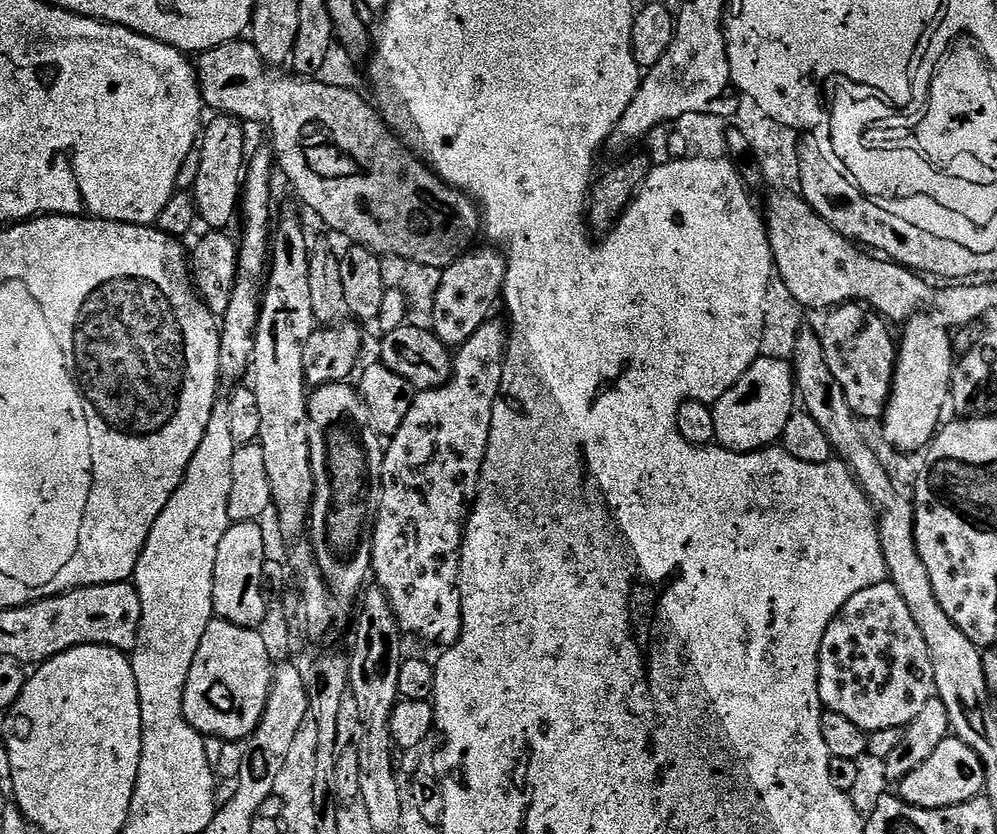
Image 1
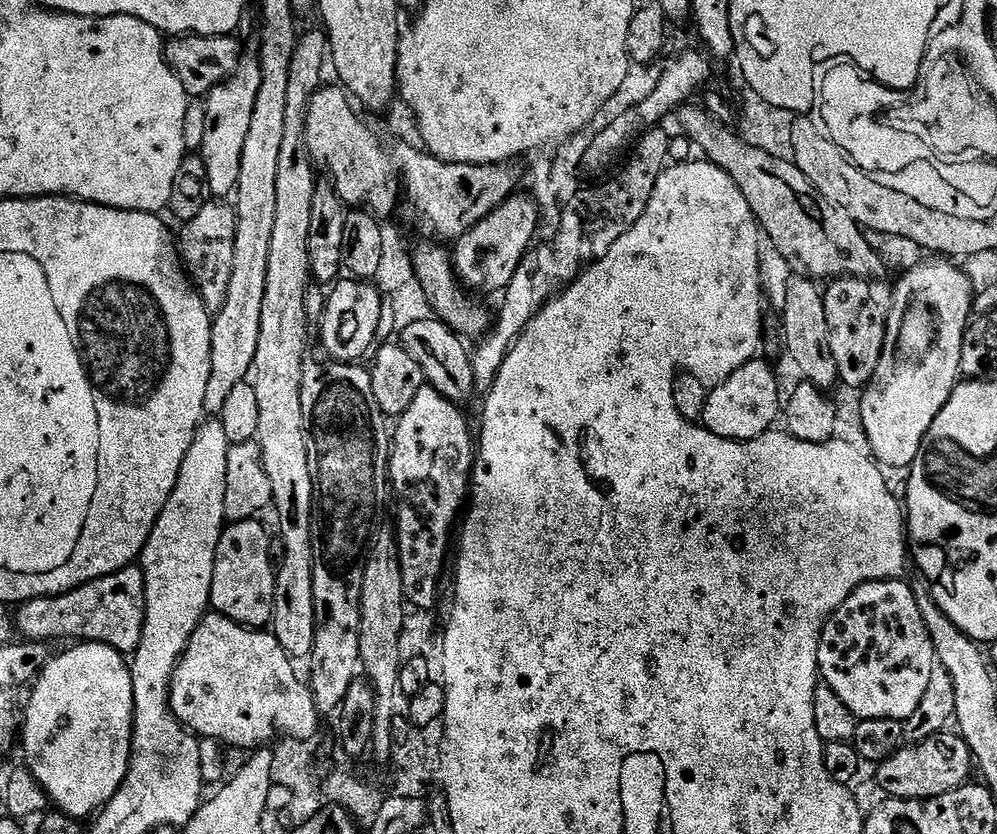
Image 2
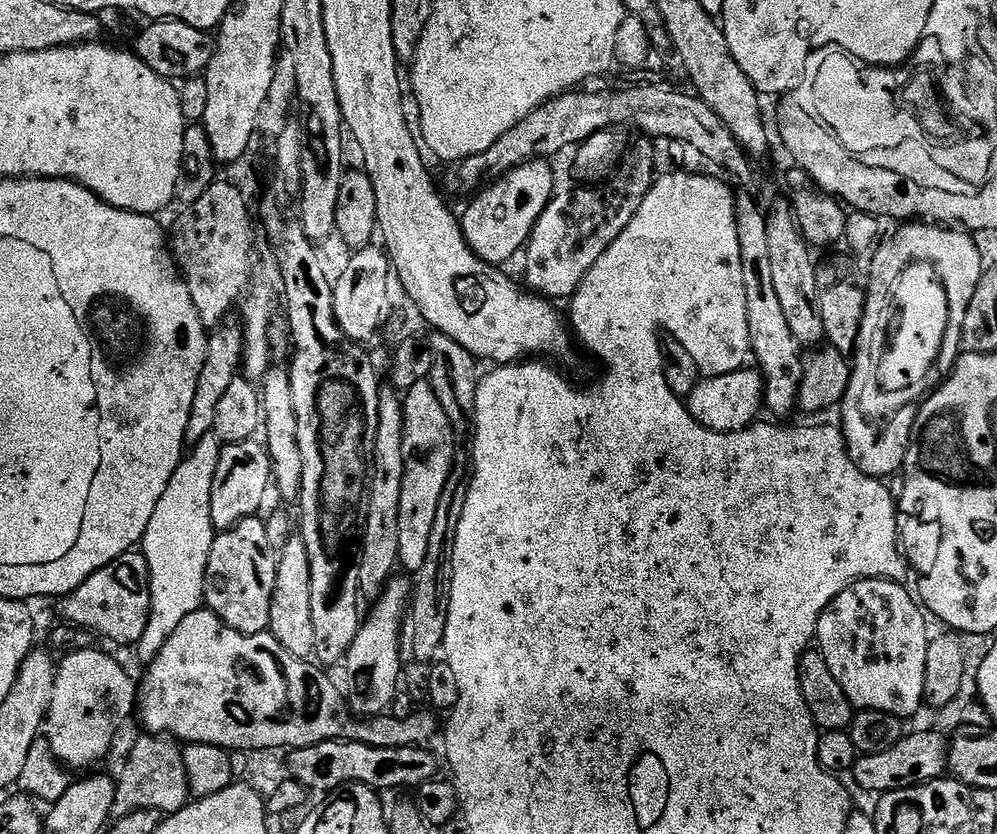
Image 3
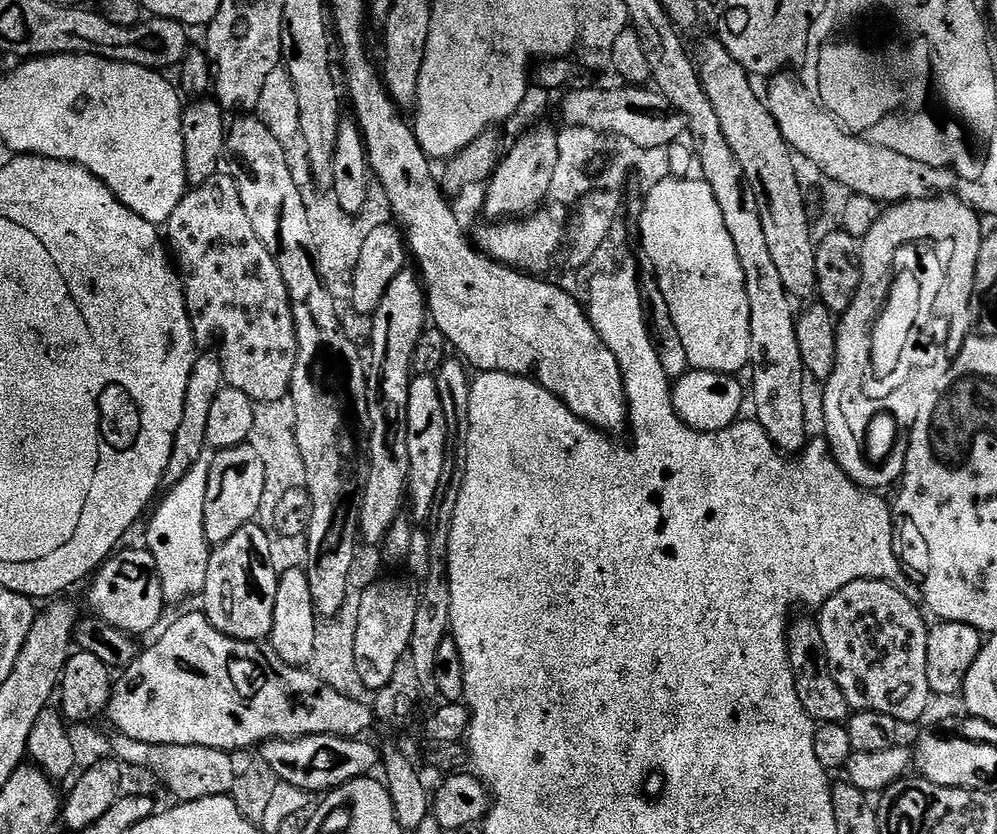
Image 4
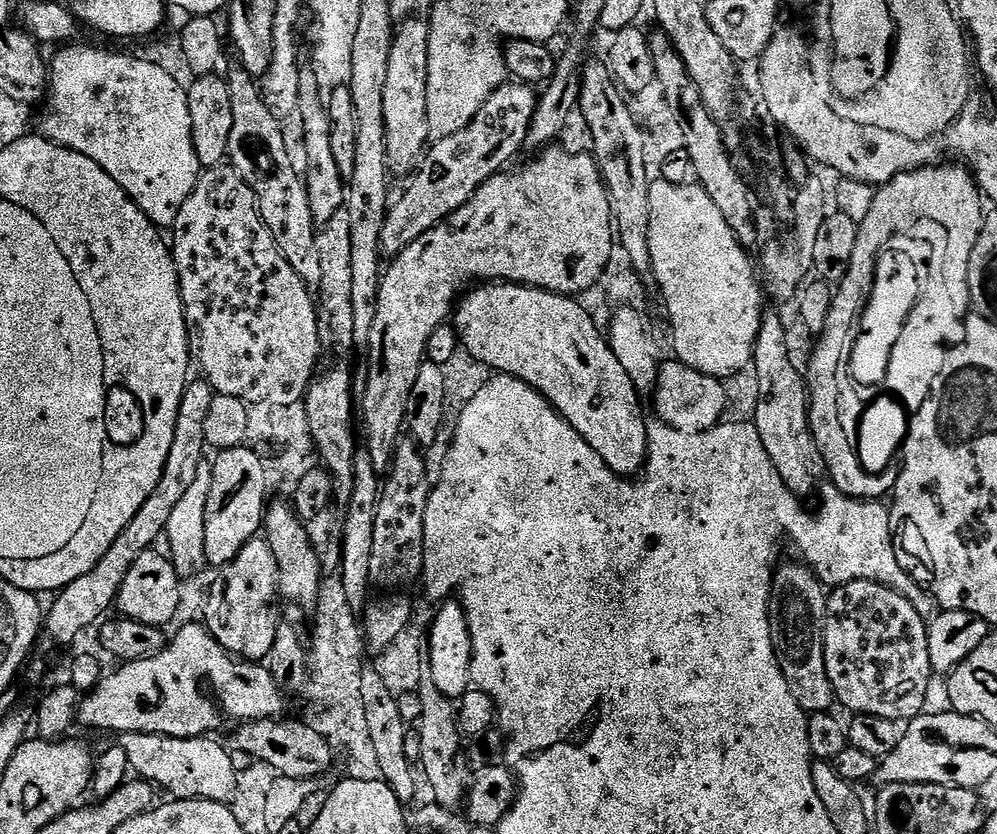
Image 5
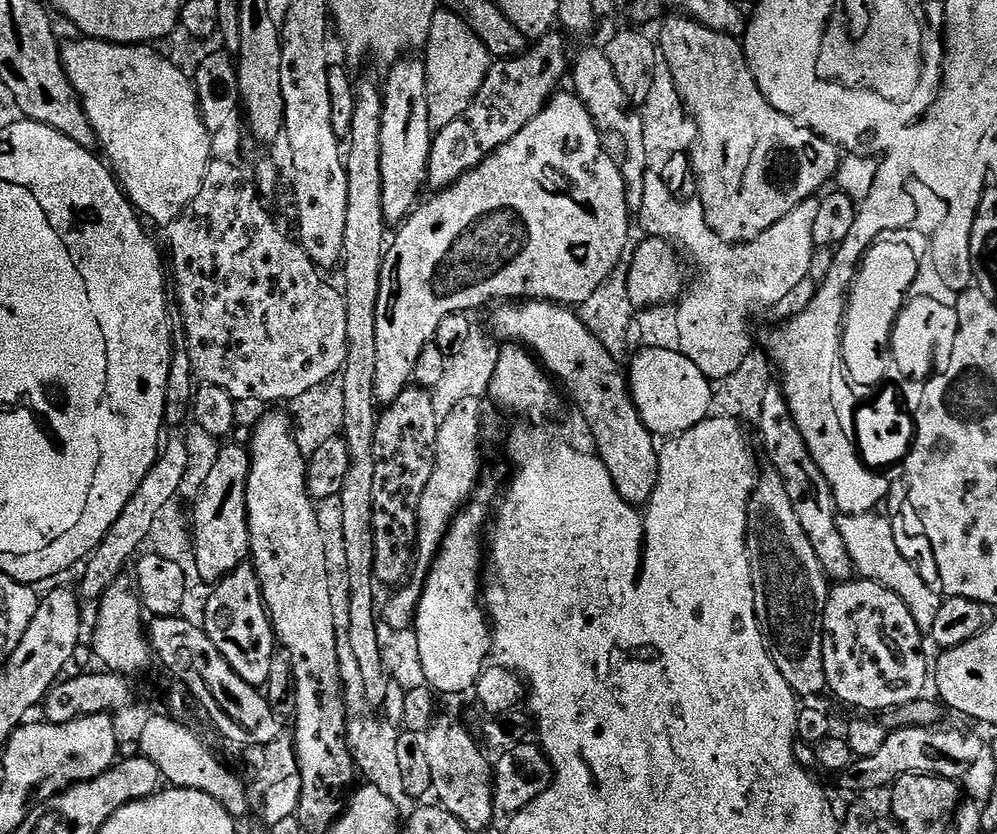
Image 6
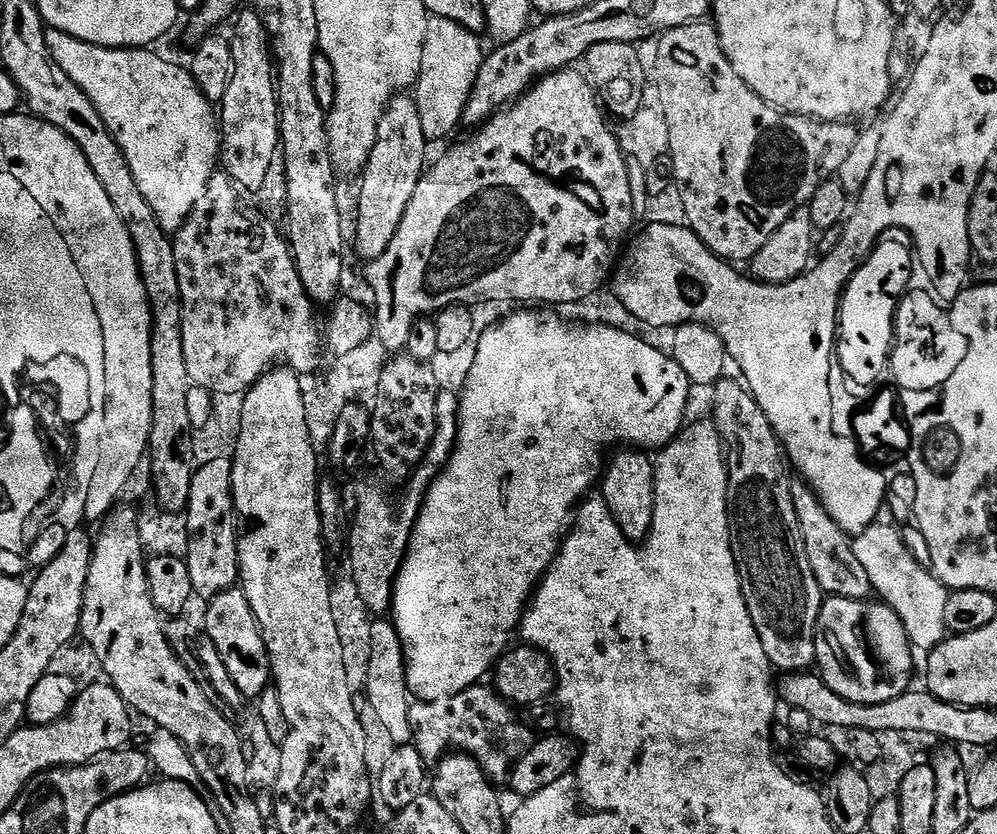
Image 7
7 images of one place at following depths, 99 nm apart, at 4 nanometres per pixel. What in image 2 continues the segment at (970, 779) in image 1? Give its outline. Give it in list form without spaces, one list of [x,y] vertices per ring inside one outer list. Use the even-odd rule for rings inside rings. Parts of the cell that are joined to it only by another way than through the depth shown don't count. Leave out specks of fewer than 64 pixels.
[[[945,730],[923,740],[921,744],[901,747],[891,757],[881,761],[876,770],[876,780],[888,798],[928,800],[964,787],[969,783],[971,772],[974,772],[974,761],[964,737],[955,731]]]

